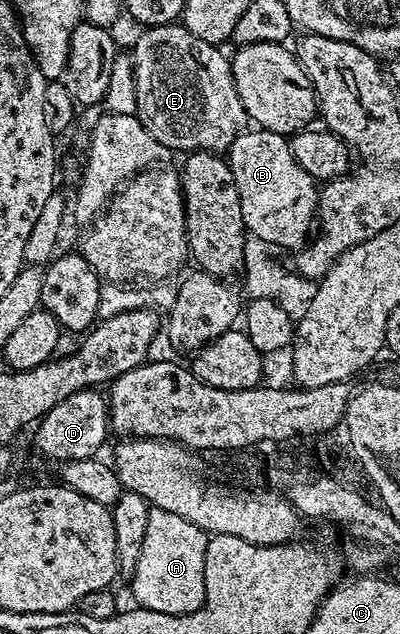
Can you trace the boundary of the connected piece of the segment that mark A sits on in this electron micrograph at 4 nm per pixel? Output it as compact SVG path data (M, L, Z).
M150 507L150 519L146 525L146 538L142 542L142 554L138 554L138 566L134 566L134 574L130 577L132 596L136 599L133 601L146 610L171 616L185 616L200 611L204 607L204 567L209 539L209 533L194 526L194 522L186 522L186 518L170 514L170 510Z

